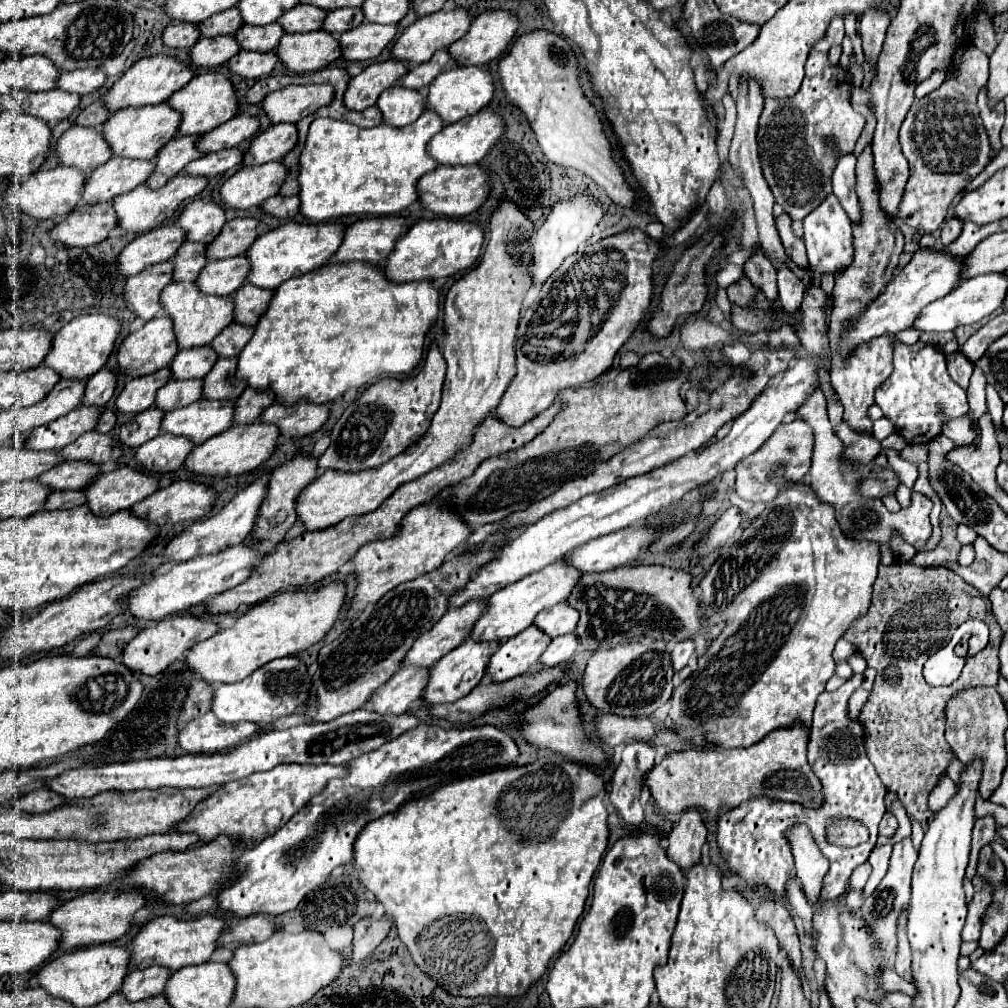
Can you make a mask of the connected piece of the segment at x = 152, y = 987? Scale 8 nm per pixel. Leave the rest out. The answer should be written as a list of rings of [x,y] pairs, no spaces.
[[[149,967],[149,969],[135,969],[125,977],[121,993],[129,1001],[143,1001],[155,995],[161,995],[165,989],[167,979],[171,977],[171,969]]]

